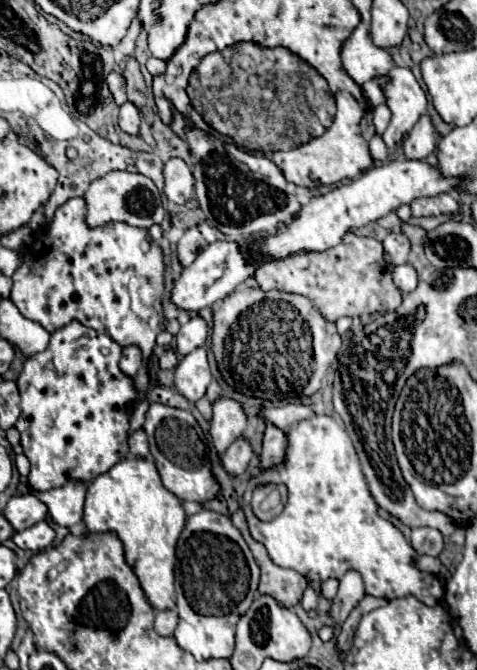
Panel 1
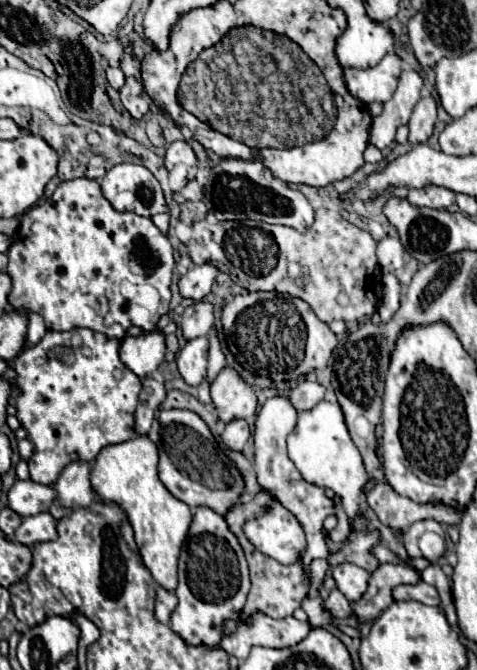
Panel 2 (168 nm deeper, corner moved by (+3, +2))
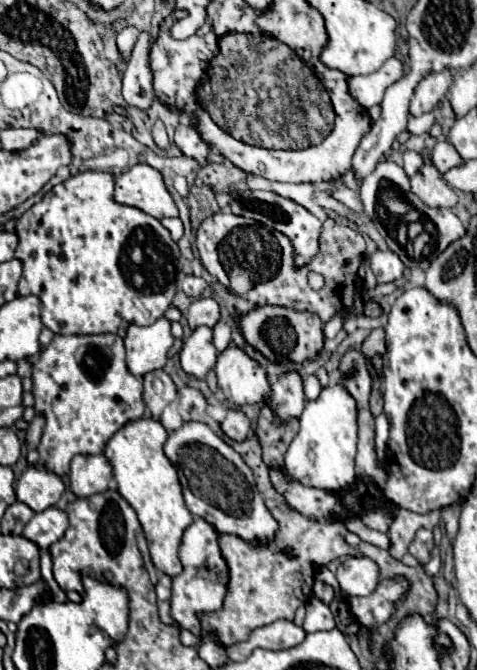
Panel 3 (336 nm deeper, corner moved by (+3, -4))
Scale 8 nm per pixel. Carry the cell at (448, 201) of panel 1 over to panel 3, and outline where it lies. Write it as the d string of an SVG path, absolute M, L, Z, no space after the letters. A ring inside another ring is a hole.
M423 165L411 177L411 189L429 207L455 207L457 195L435 165Z

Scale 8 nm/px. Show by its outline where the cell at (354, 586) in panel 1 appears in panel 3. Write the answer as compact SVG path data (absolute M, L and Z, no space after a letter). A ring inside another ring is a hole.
M345 557L337 571L337 581L339 587L345 595L351 597L361 597L373 593L373 589L379 583L379 567L373 559L369 557Z

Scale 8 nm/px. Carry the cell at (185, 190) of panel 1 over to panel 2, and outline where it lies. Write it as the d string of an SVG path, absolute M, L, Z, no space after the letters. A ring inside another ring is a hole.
M175 141L167 147L167 155L165 155L165 167L171 171L177 163L185 163L189 167L189 175L187 179L193 181L195 179L195 173L197 173L197 159L195 159L195 153L193 149L189 147L189 143L185 141Z

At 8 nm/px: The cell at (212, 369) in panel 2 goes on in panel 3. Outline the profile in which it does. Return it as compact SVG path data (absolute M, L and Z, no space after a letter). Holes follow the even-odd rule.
M219 321L215 327L213 327L213 343L215 343L215 347L219 349L219 351L223 351L227 345L229 345L229 341L231 341L231 327L227 325L227 323L223 323L223 321Z

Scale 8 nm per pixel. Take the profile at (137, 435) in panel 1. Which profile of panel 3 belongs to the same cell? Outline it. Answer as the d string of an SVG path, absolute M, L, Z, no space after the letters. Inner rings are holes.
M163 369L145 373L145 403L151 417L159 417L161 411L175 399L175 395L175 383Z

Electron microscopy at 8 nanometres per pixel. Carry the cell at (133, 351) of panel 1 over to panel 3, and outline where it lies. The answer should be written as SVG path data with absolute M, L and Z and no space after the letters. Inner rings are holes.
M159 317L153 325L129 325L125 335L127 367L133 375L145 375L155 369L163 369L167 351L173 345L171 321Z

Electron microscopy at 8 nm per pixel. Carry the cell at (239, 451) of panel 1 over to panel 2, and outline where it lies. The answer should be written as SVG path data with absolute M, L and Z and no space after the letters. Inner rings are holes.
M239 419L239 421L231 421L229 425L225 425L221 439L223 439L225 447L229 447L231 451L243 451L249 435L251 435L249 425L243 419Z

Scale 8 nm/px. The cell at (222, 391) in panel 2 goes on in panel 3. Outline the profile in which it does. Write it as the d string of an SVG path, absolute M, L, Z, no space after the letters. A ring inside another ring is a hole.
M229 345L217 355L215 373L229 403L247 405L269 397L265 369L237 345Z

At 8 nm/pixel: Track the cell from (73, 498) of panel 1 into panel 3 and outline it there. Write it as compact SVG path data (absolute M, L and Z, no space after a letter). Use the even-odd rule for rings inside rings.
M77 455L71 461L69 485L77 497L91 497L109 489L113 483L113 469L105 455Z

